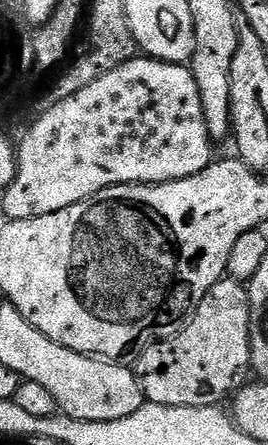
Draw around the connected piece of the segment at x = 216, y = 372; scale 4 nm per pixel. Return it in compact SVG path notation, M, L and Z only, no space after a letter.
M223 279L200 299L175 337L158 341L133 366L143 398L164 407L214 407L247 384L250 363L250 294L241 281Z

